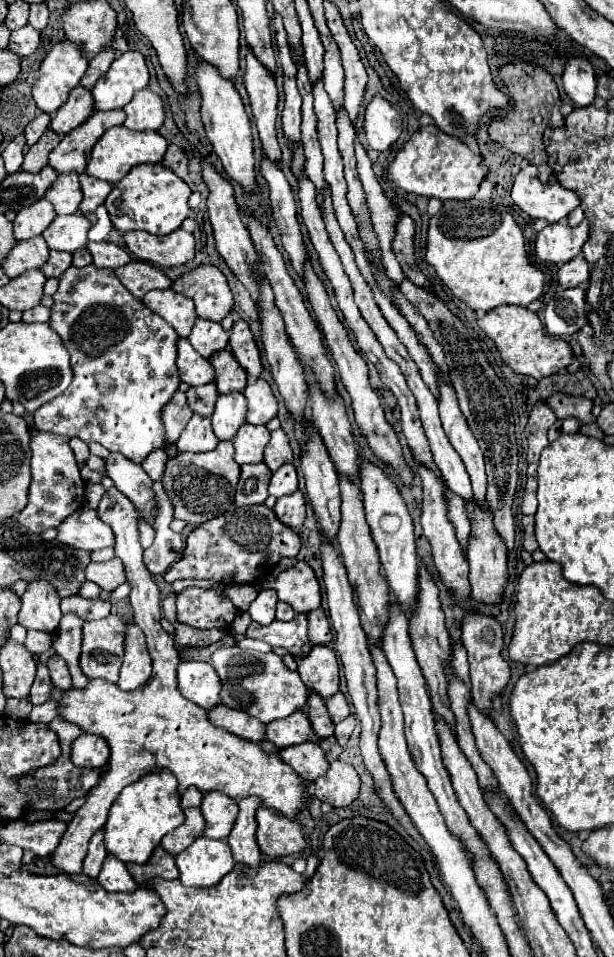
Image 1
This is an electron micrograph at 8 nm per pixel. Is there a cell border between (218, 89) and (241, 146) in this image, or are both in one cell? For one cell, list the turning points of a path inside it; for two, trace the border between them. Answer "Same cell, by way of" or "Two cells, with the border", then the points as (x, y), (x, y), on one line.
Same cell, by way of (231, 117)

